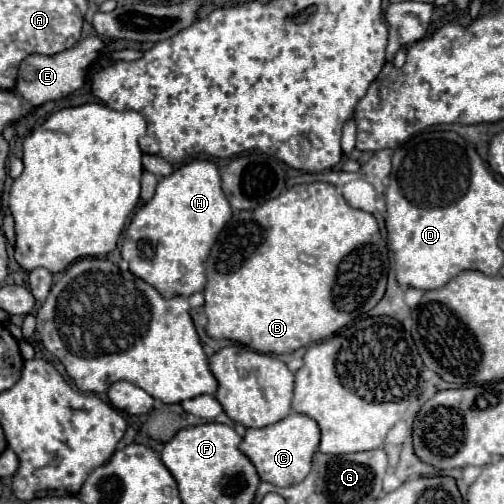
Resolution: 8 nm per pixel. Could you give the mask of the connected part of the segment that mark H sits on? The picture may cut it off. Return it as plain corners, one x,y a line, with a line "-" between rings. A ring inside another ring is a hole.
195,158
177,168
171,176
161,178
151,202
143,204
123,236
121,254
137,252
129,260
129,270
155,286
163,298
191,296
205,288
203,260
231,218
231,206
221,188
218,166
209,159

